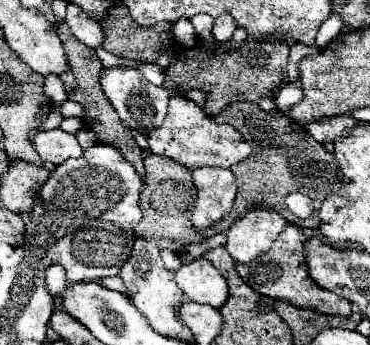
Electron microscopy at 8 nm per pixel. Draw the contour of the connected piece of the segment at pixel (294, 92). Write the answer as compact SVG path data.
M300 81L288 83L288 85L278 93L278 97L276 97L276 105L278 105L278 109L284 111L284 113L288 113L290 107L296 105L296 103L300 103L300 101L302 101L302 85L300 85Z

